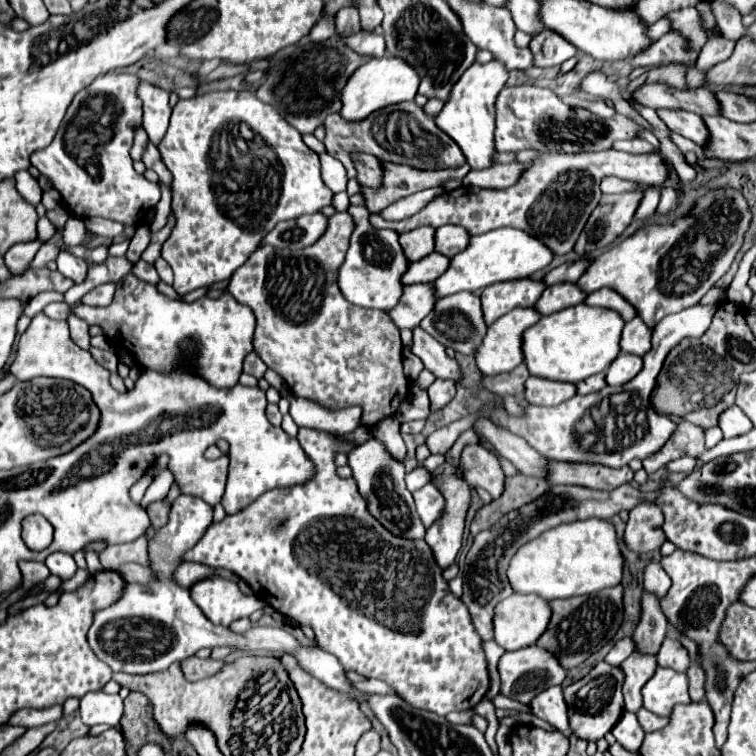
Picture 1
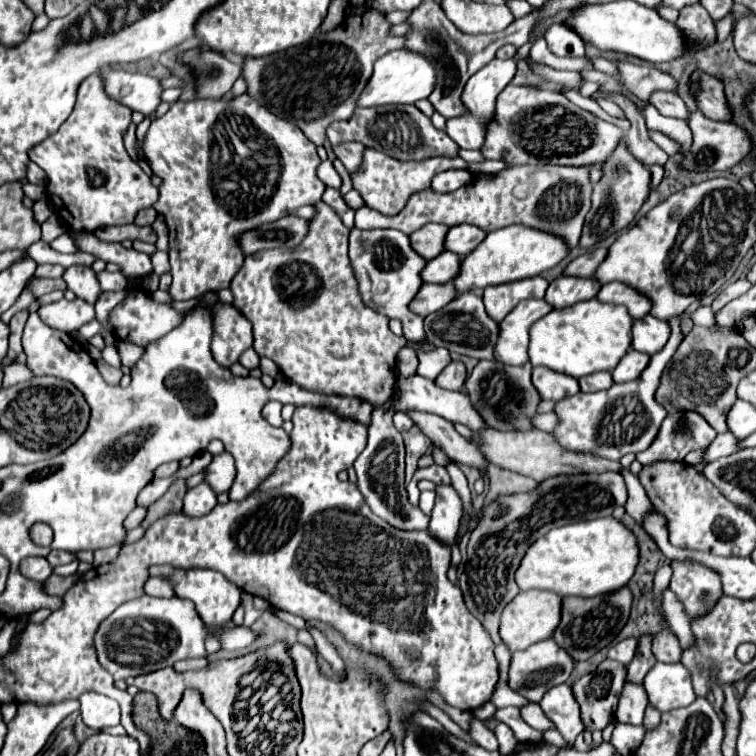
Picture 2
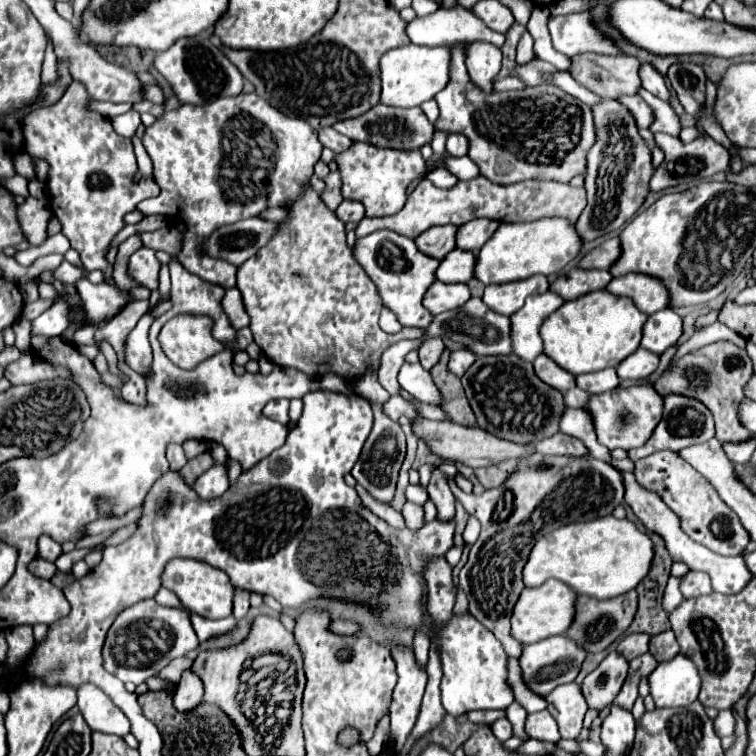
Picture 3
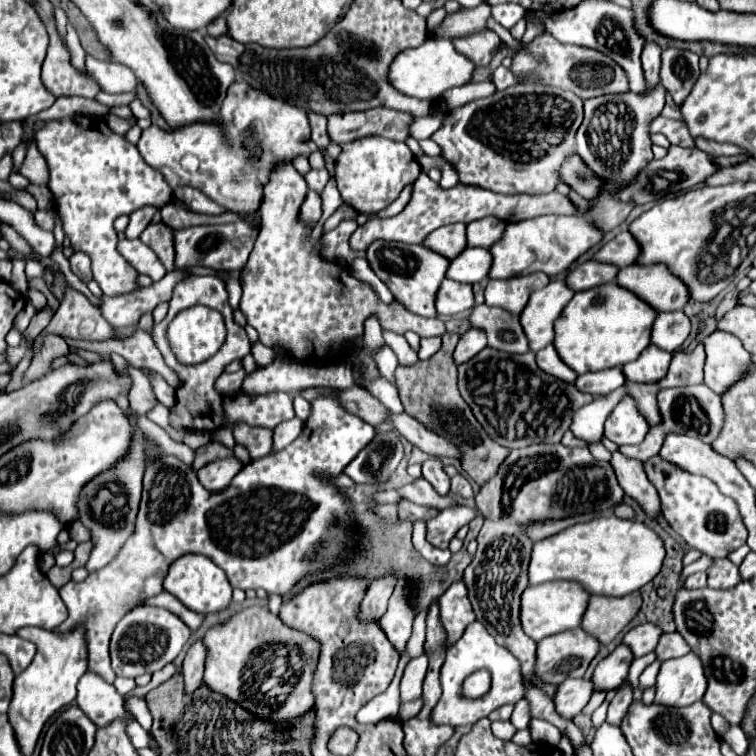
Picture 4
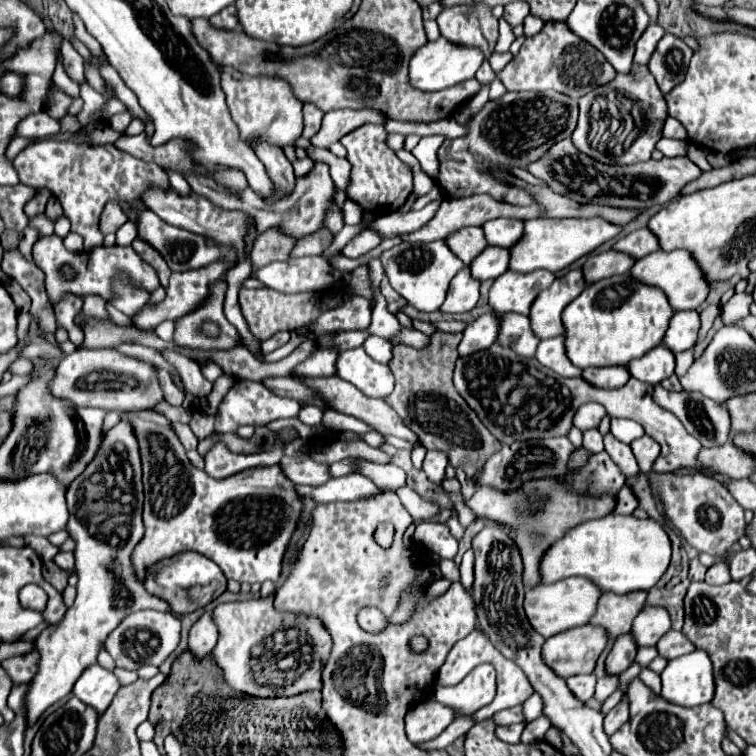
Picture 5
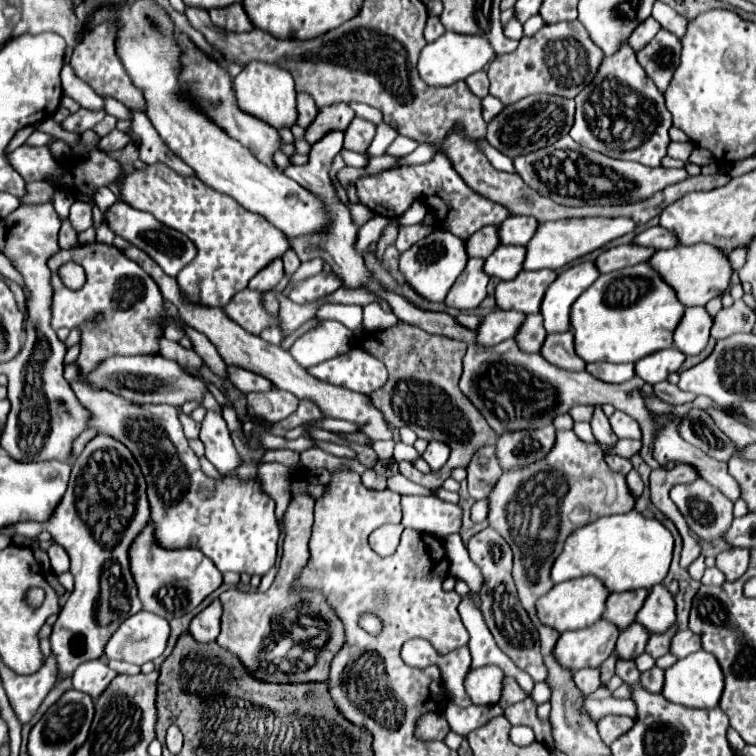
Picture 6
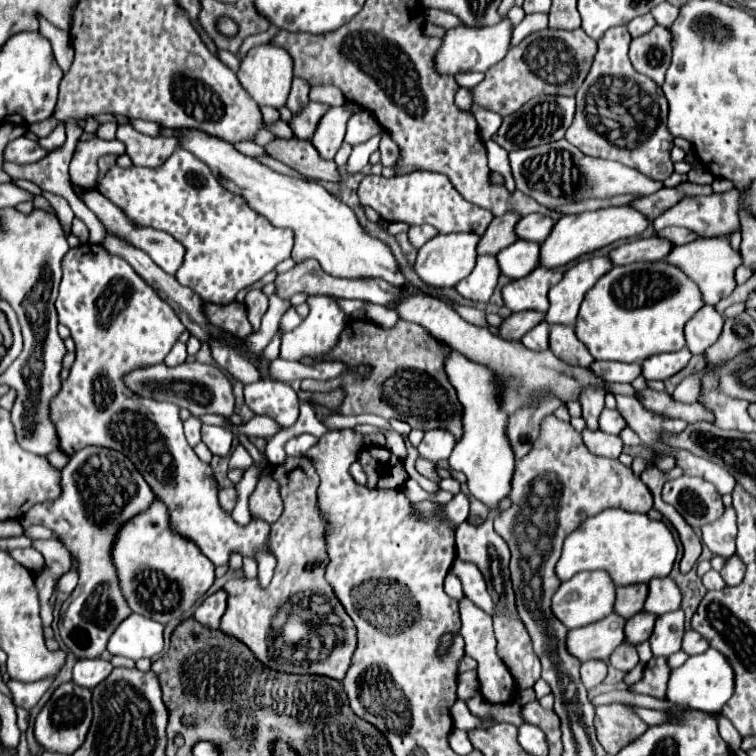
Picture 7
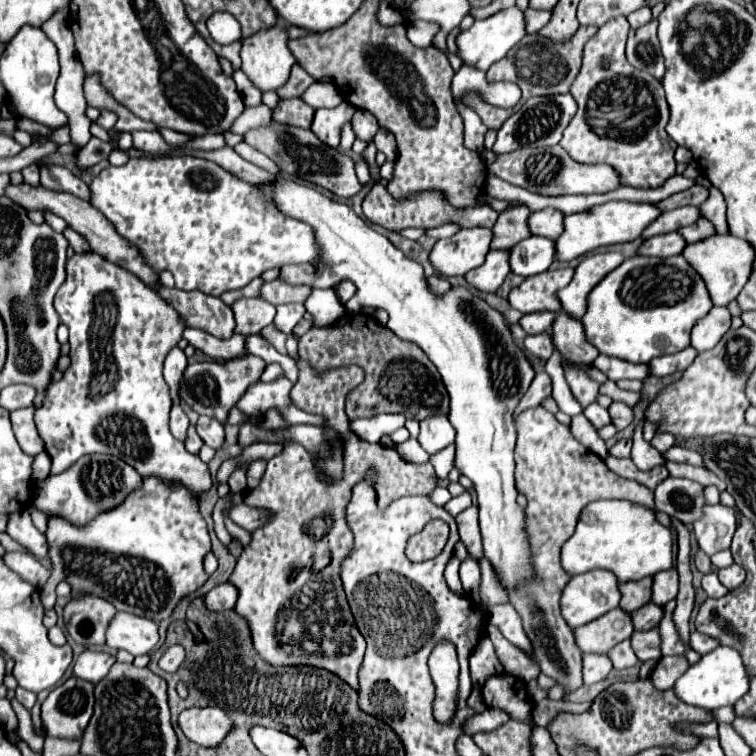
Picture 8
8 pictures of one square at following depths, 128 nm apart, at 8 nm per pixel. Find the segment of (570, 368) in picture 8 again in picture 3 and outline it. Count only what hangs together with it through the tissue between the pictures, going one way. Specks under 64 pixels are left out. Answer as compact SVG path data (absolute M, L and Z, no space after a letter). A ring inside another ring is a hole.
M624 472L624 486L626 486L626 504L634 510L634 514L638 516L638 520L650 530L650 532L656 532L664 538L666 542L666 548L672 556L674 562L684 562L690 570L702 570L702 572L708 572L710 578L712 578L712 588L714 592L720 592L720 594L738 594L742 592L750 580L754 578L752 572L748 570L746 562L742 556L734 556L734 558L726 558L726 556L718 556L714 552L710 552L708 548L704 548L702 544L690 540L682 528L680 528L680 520L674 512L670 512L670 508L666 508L666 504L662 504L662 500L658 500L658 496L654 496L654 492L646 492L644 488L638 488L638 482L634 480L634 474L632 472Z

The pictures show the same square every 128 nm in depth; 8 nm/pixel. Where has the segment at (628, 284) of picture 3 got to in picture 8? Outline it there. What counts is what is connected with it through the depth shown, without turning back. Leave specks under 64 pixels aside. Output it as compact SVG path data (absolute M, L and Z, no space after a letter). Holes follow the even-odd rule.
M714 234L702 242L686 244L686 248L682 250L682 256L706 282L706 288L710 292L714 306L728 306L728 302L740 294L740 290L744 288L750 276L752 262L754 262L754 250L750 248L750 244L744 244L744 240L738 240L736 236L730 236L730 234L728 236Z

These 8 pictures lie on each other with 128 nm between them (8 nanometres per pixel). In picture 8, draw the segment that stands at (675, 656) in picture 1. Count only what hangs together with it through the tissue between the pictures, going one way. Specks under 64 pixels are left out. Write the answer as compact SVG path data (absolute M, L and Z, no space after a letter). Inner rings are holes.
M692 632L690 634L690 648L696 650L698 654L706 654L710 650L714 650L718 646L718 640L706 636L706 634L700 634L700 632Z

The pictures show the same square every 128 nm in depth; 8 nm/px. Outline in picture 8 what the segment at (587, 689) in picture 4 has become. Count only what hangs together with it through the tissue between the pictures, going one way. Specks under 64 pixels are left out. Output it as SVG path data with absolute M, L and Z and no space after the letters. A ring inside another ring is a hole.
M586 654L584 656L584 684L596 684L604 680L612 670L610 658L604 654Z

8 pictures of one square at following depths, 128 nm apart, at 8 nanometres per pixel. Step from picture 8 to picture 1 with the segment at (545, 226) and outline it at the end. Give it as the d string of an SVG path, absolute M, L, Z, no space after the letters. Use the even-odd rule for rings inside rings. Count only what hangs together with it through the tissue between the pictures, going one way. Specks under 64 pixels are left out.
M442 226L434 234L434 250L444 256L454 256L468 246L470 234L458 226Z

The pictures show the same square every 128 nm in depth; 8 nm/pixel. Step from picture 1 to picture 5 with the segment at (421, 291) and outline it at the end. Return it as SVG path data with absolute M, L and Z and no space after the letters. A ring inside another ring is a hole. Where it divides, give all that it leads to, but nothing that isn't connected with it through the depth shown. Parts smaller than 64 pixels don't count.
M462 268L462 272L458 272L458 276L454 276L454 280L450 282L450 288L444 304L440 306L440 312L460 314L460 312L472 310L480 298L478 288L480 288L480 282L470 276L468 268Z

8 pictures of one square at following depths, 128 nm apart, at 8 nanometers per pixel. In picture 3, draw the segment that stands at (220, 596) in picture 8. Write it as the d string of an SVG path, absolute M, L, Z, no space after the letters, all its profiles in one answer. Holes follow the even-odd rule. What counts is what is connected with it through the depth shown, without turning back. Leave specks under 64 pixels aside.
M186 670L182 674L182 680L176 686L174 708L178 712L190 712L202 704L202 696L204 696L202 682L198 680L198 676L194 676L190 670Z

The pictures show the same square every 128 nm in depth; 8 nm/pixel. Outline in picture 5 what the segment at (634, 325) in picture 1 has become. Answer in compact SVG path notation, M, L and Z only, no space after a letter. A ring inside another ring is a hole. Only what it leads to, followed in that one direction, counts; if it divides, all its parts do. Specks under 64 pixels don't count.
M696 310L674 312L668 330L664 334L664 346L670 348L672 352L682 352L692 348L696 342L698 328L700 328L700 318Z

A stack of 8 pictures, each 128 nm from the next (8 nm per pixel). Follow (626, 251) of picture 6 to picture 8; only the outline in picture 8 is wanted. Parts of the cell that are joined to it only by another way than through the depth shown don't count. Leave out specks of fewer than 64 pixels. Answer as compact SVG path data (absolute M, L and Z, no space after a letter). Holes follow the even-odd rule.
M674 232L674 234L662 234L662 236L652 236L640 244L636 250L638 256L658 256L658 258L670 258L682 252L686 242Z

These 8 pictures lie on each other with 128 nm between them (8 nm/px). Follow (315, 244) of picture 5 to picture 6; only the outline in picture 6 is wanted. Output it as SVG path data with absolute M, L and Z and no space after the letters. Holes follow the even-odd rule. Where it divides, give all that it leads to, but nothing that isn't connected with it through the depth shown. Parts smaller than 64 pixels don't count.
M292 248L282 256L282 260L284 260L284 270L288 274L292 274L294 270L298 270L298 266L300 266L300 260L298 260L298 256L296 256L296 252Z

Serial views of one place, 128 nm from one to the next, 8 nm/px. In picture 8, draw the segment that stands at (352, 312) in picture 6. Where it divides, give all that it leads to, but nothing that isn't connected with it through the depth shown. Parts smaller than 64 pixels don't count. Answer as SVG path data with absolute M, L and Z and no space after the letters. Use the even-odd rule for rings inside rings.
M242 298L232 304L236 316L236 332L258 334L264 326L274 322L276 306L264 298Z

